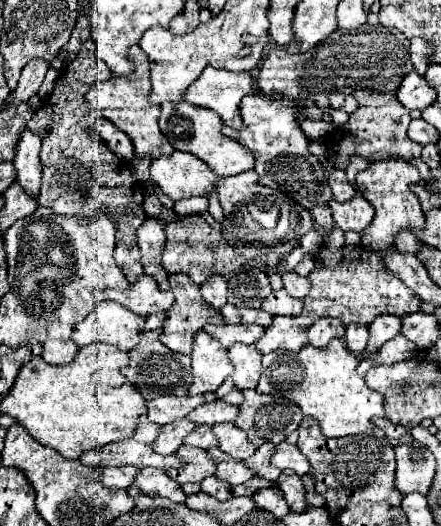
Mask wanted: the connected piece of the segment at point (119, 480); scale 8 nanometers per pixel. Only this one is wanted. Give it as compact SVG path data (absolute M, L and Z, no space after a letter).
M105 467L101 469L101 479L109 489L129 489L137 473L139 467Z

